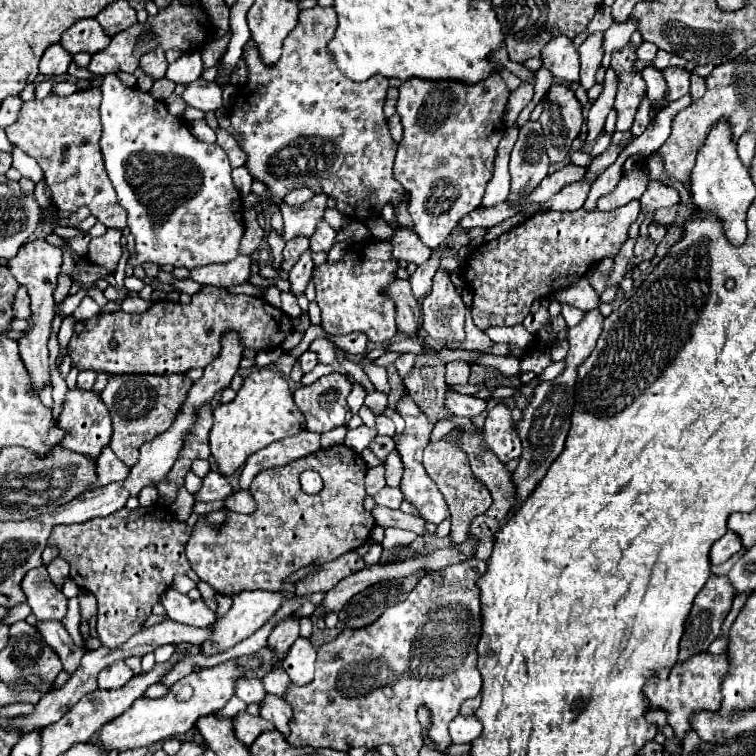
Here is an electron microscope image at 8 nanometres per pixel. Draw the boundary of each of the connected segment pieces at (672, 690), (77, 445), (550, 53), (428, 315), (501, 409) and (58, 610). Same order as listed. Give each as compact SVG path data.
M700 652L700 656L692 656L686 662L676 662L666 680L652 676L644 686L644 696L648 698L652 708L668 710L668 724L674 728L676 736L682 740L690 730L690 716L698 710L718 710L720 708L720 680L726 674L726 656L714 656L710 652Z
M78 386L66 392L66 398L62 402L62 412L58 416L58 426L66 428L70 434L62 440L62 446L80 454L88 454L90 458L96 458L104 446L110 444L112 436L112 422L106 404L102 402L100 394L94 390L80 390Z
M556 36L542 48L540 52L542 66L552 72L554 78L566 80L566 82L578 82L578 72L580 72L580 60L578 60L578 50L574 48L572 40L566 36Z
M448 272L434 274L432 290L422 300L422 328L430 338L450 344L464 334L464 302L450 282Z
M498 402L488 410L482 440L484 446L490 448L500 462L510 462L512 458L522 454L522 442L516 432L516 420L522 418L520 408L510 408L504 402Z
M44 566L32 568L22 580L22 592L26 594L32 614L38 620L62 620L66 614L66 596L48 576Z

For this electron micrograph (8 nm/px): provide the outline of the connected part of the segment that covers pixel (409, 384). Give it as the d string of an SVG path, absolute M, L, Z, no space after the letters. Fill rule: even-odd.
M430 348L424 350L426 354L416 358L412 374L408 374L404 380L406 390L428 414L430 422L452 418L452 414L444 408L444 390L448 388L444 382L444 362L434 358L434 352Z

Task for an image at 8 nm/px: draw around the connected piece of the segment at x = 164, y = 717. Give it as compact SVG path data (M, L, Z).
M242 656L242 658L234 658L230 662L212 666L212 668L200 668L198 672L192 672L190 676L172 684L168 694L162 698L138 698L122 716L104 724L100 728L100 732L96 736L92 736L90 740L94 740L94 744L102 744L102 748L106 748L106 752L110 752L110 750L124 752L124 750L150 746L158 740L166 740L166 738L184 734L196 724L196 720L200 716L206 716L206 714L212 714L212 712L218 712L220 708L224 708L224 704L232 698L234 680L248 668L258 668L258 666L260 666L260 662L256 658Z

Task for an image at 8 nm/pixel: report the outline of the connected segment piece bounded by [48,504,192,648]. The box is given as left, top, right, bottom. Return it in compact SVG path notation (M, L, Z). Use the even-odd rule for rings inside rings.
M158 504L137 507L134 510L122 508L104 518L94 518L88 522L55 526L50 534L48 546L58 548L60 558L70 564L70 578L98 600L98 636L104 646L118 648L134 632L144 628L146 618L152 614L152 606L158 602L160 594L170 588L172 578L190 572L190 562L184 556L184 546L190 538L192 528L184 522L172 518L166 506Z

